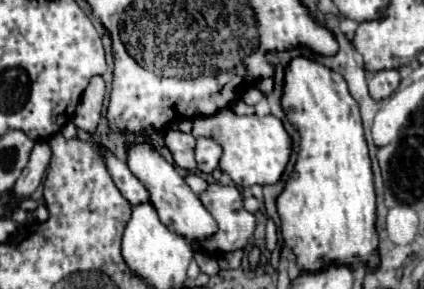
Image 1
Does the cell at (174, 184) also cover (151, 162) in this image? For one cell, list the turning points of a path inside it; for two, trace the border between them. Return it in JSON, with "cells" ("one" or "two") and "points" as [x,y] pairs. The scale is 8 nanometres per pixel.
{"cells":"one","points":[[161,175]]}

